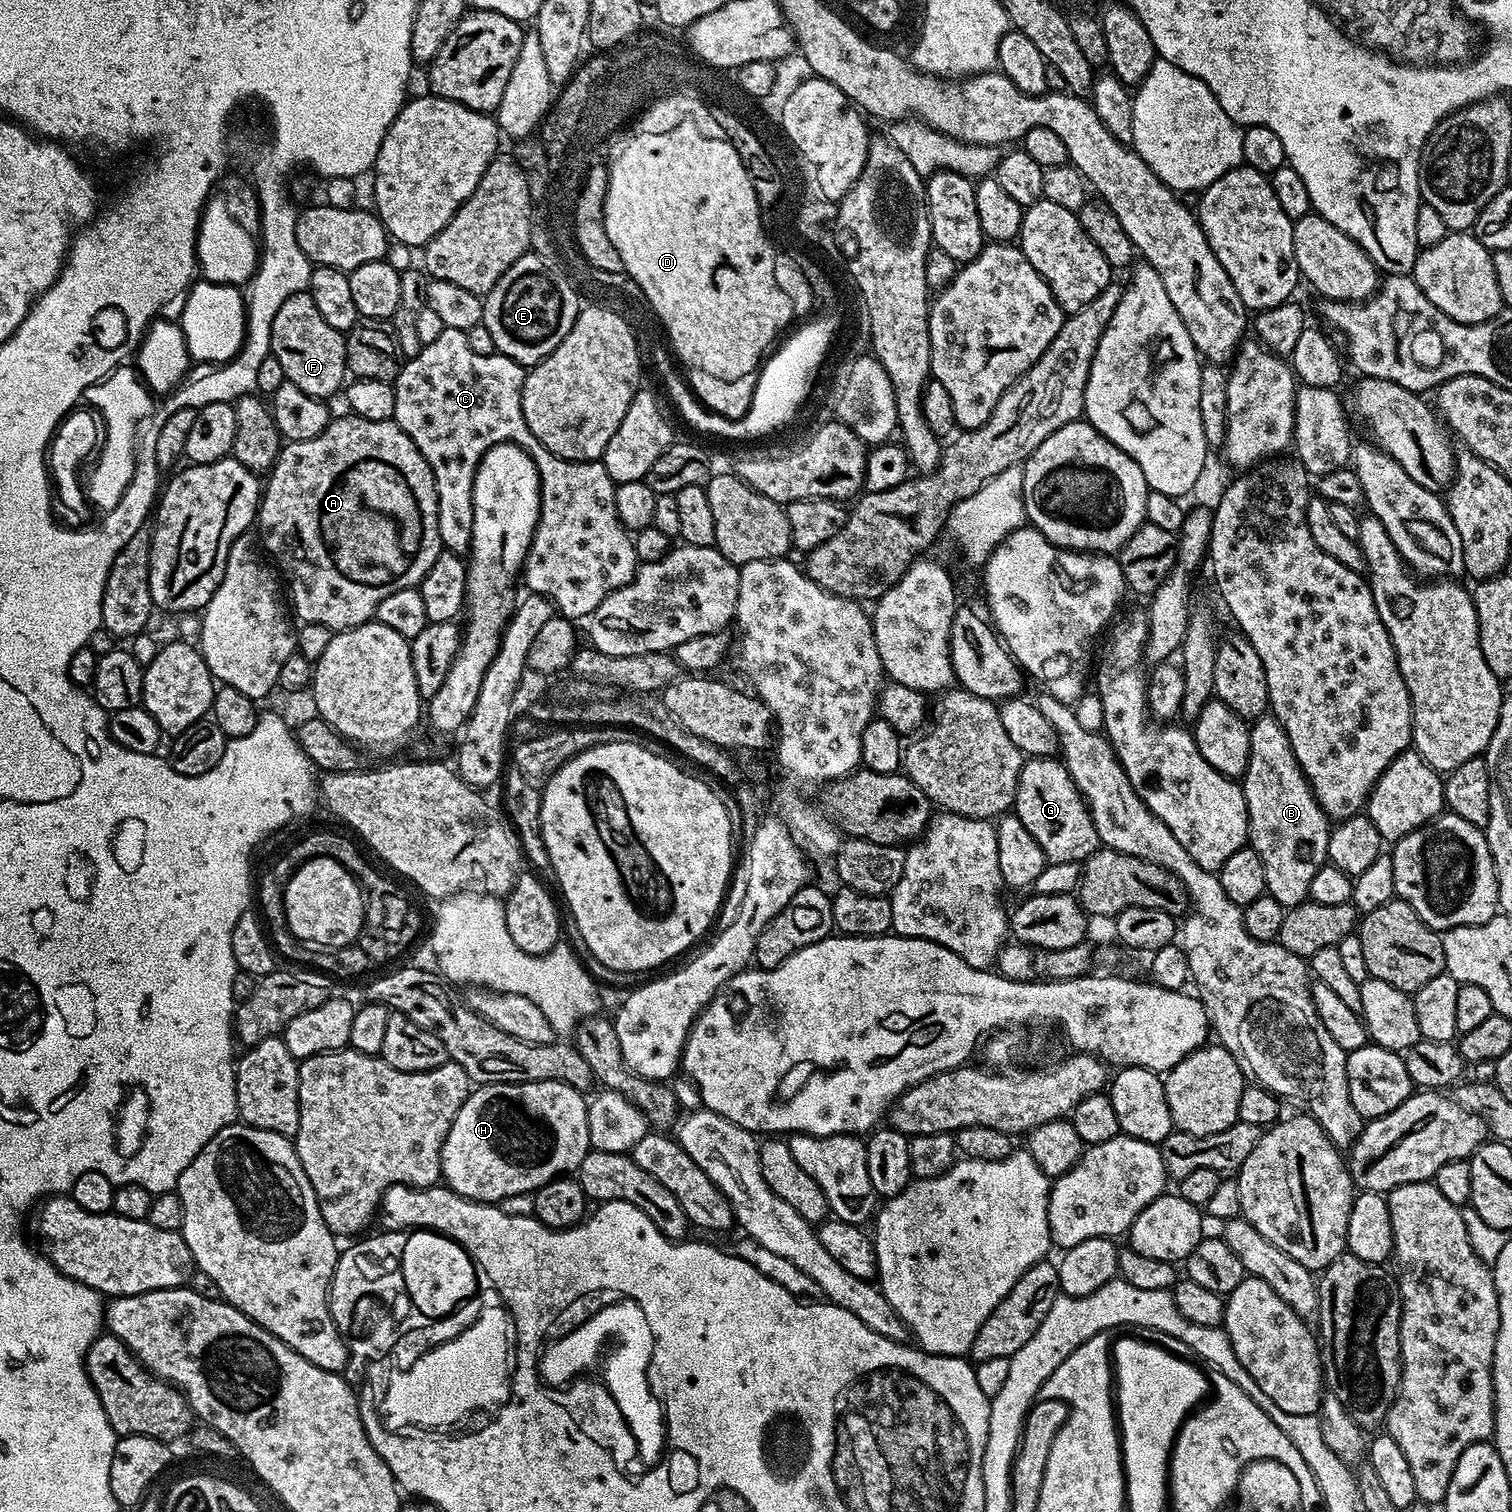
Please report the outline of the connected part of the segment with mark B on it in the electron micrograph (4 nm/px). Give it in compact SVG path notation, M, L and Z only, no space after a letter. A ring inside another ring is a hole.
M1265 714L1250 724L1250 762L1242 777L1242 787L1248 811L1248 844L1262 858L1262 870L1266 870L1266 892L1283 906L1290 909L1305 903L1314 882L1314 874L1328 863L1328 833L1330 818L1316 801L1316 795L1294 758L1290 738L1275 716Z

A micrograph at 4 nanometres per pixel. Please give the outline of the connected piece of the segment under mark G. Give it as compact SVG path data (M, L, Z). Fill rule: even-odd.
M1033 756L1025 759L1016 787L1014 814L1022 826L1030 830L1034 842L1042 846L1047 863L1083 862L1101 847L1088 806L1059 758Z

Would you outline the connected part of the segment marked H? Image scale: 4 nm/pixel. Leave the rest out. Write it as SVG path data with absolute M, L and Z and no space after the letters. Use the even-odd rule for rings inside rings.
M535 1080L525 1084L482 1084L469 1091L450 1126L450 1134L446 1134L446 1142L442 1146L442 1154L440 1155L440 1175L443 1183L460 1196L465 1196L468 1200L475 1200L481 1204L497 1205L500 1200L510 1198L511 1195L533 1193L543 1184L549 1184L552 1180L563 1177L565 1174L575 1173L580 1167L582 1158L586 1158L589 1151L588 1100L581 1089L563 1084L561 1080Z

